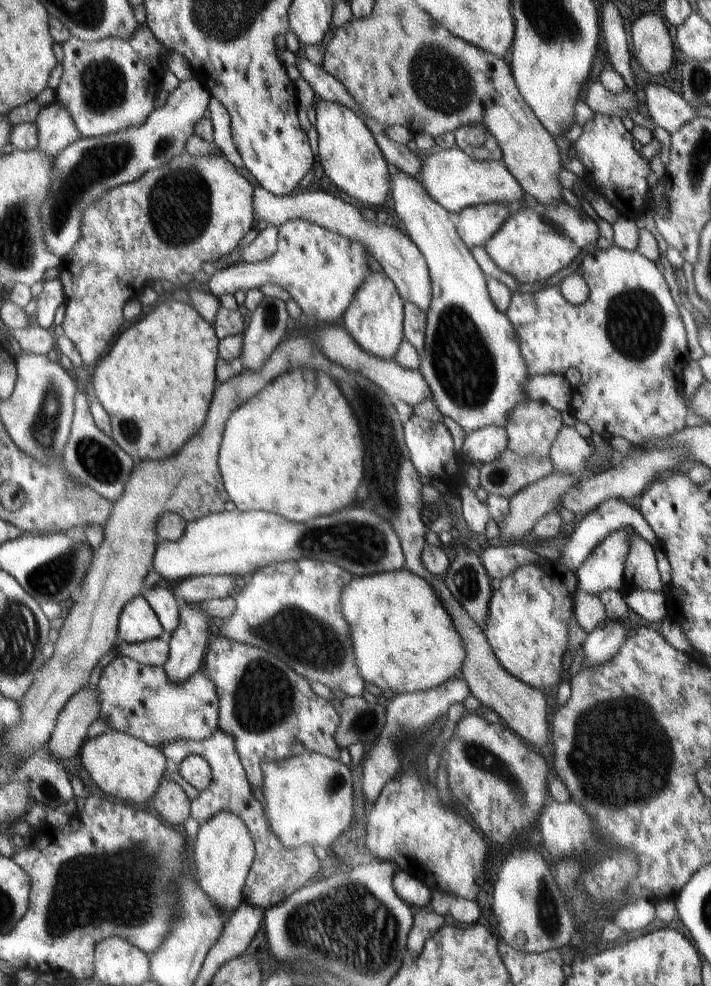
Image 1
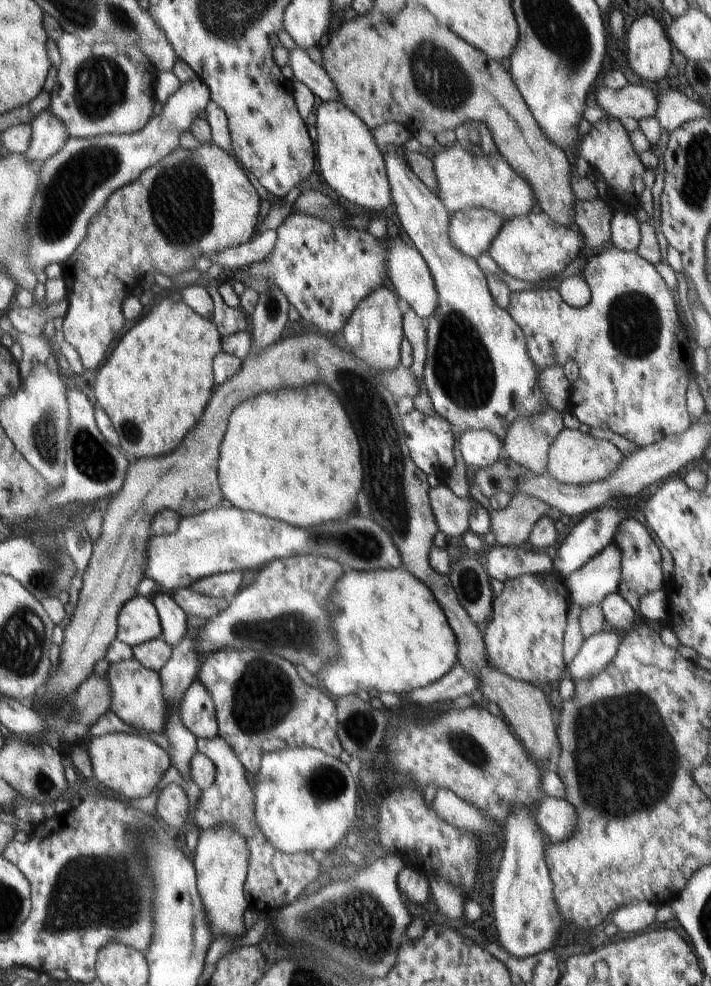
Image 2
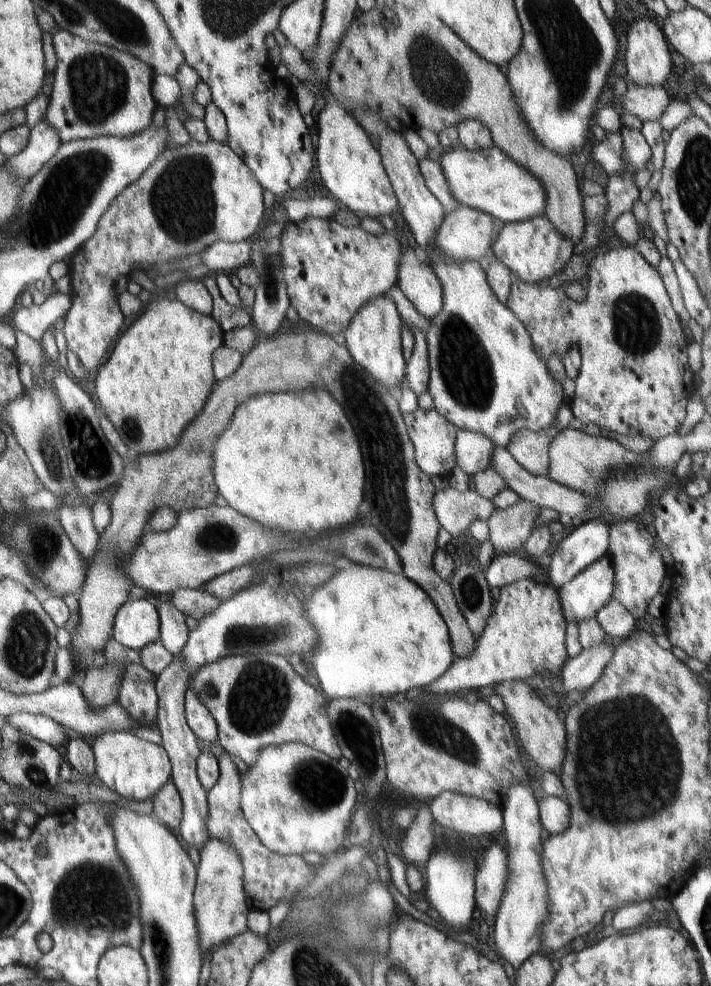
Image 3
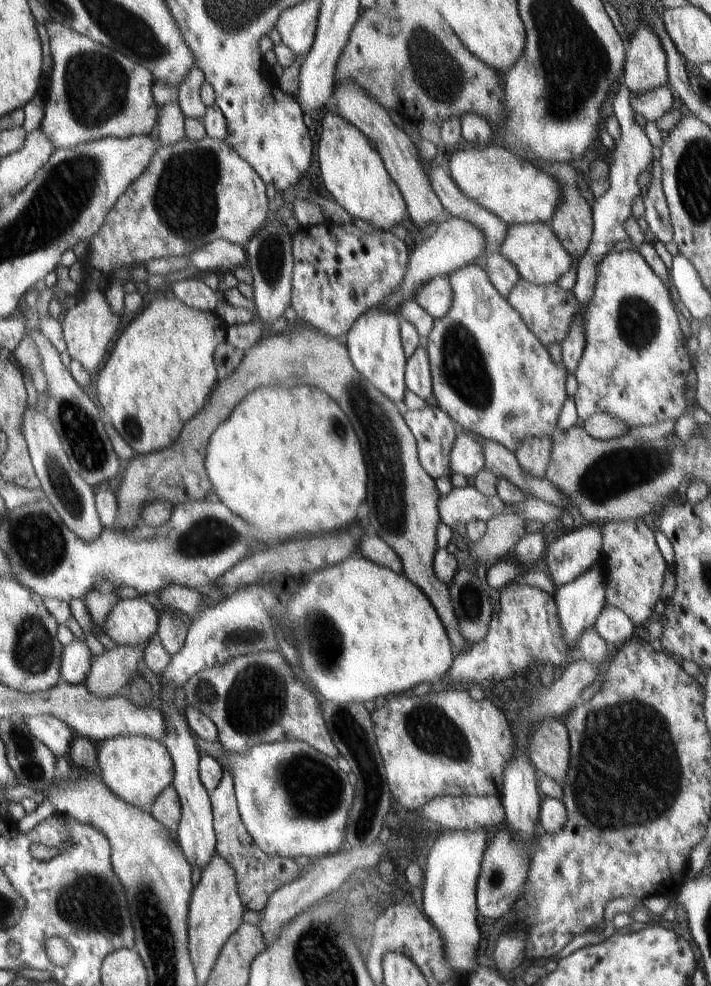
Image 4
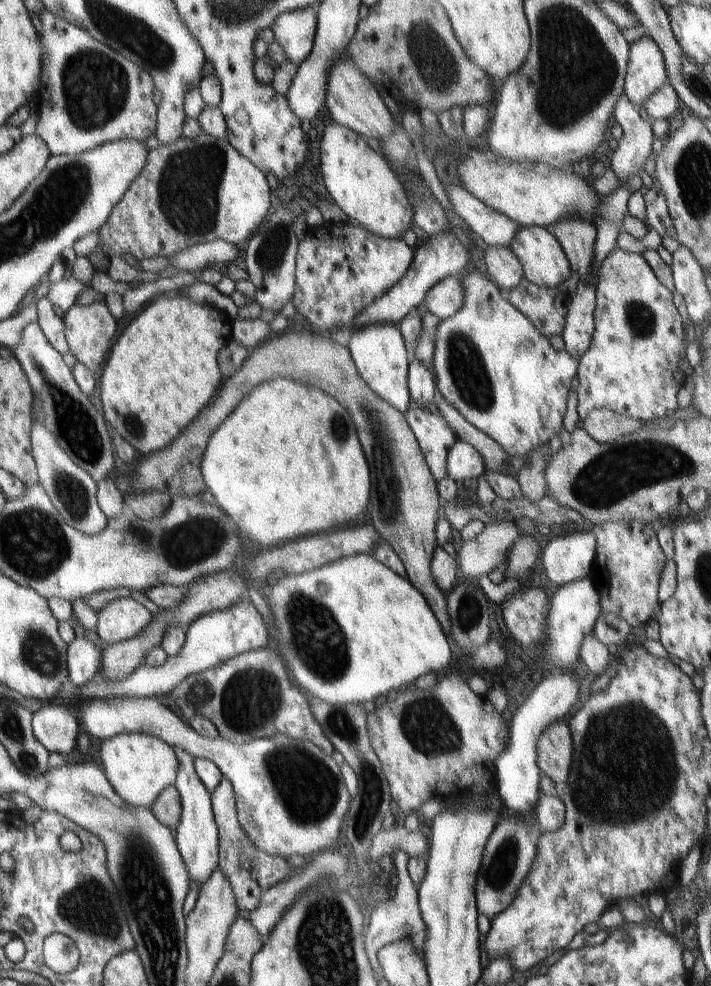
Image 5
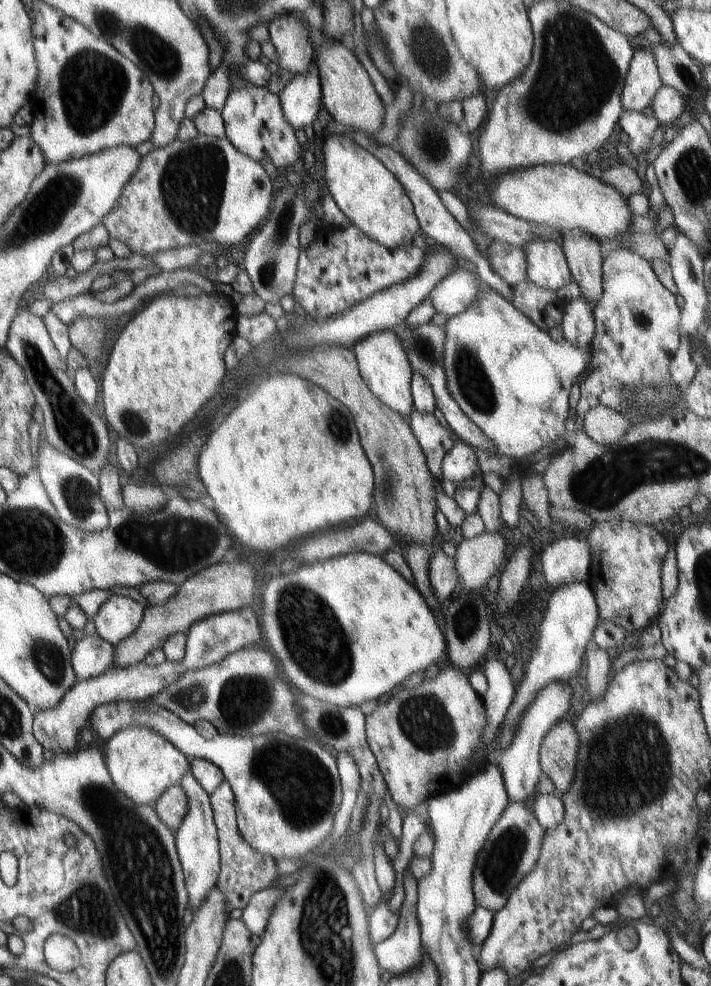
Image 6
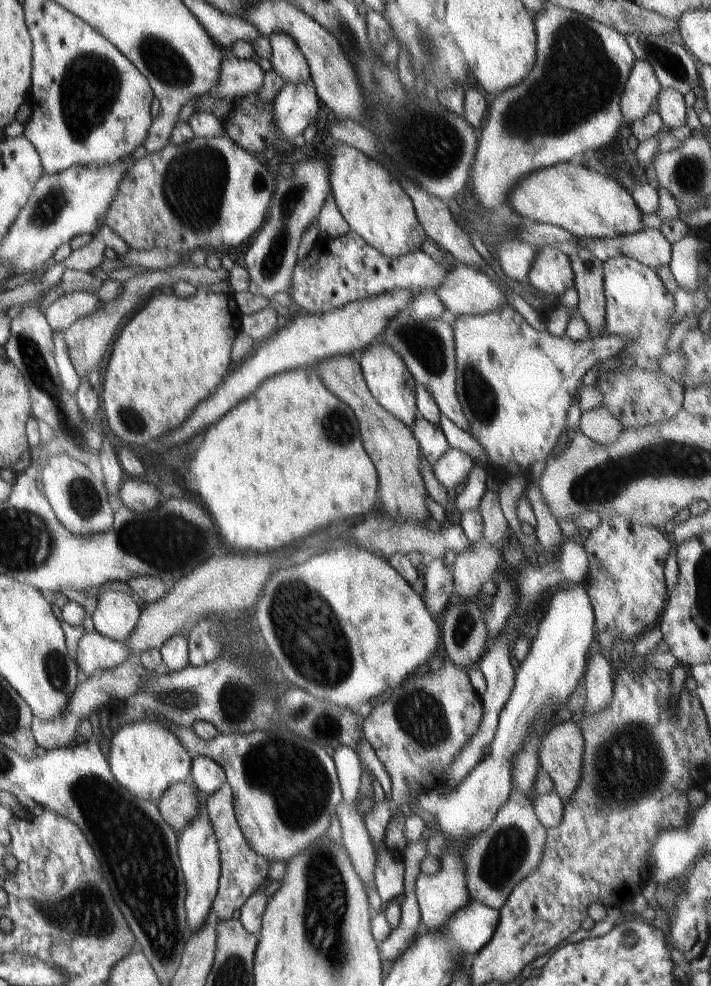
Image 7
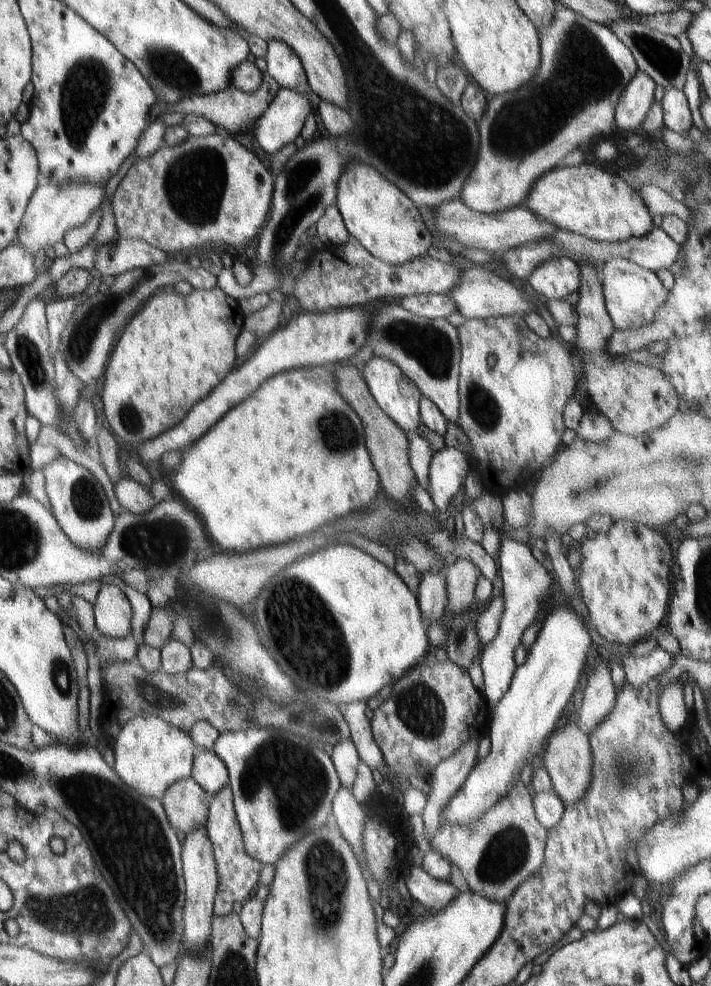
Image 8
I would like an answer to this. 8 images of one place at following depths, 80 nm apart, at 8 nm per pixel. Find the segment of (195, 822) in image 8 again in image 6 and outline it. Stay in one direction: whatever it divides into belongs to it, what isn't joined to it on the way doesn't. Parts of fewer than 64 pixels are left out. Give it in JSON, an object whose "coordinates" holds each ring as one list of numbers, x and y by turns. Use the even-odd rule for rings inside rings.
{"coordinates":[[180,785,168,787,153,804,158,818,173,832,180,828,187,811,187,798]]}

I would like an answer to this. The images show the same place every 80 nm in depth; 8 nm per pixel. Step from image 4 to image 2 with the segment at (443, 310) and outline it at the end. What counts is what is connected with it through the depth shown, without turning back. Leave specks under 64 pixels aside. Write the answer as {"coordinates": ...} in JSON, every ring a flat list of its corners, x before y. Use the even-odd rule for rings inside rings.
{"coordinates":[[384,238,388,242,388,277,394,285,394,290,399,298,405,300,408,305,420,316,425,319,435,312,438,308,438,292,434,286,434,278,415,246,408,246,398,238]]}

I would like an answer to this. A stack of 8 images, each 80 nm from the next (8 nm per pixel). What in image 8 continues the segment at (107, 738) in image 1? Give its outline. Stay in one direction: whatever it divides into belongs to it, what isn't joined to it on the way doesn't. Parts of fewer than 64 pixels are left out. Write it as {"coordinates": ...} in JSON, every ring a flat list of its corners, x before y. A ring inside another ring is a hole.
{"coordinates":[[150,712,129,720,119,730,111,747,114,772,124,784,142,796,160,801,171,784,191,776,196,746,190,735]]}

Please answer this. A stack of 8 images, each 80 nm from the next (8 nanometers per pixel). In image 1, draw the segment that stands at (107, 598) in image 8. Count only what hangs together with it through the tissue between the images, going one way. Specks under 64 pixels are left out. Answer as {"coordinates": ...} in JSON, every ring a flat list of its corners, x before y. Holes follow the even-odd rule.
{"coordinates":[[142,596,130,600,122,610,117,636,126,644,144,643,158,638,167,640,170,637,160,625,148,600]]}

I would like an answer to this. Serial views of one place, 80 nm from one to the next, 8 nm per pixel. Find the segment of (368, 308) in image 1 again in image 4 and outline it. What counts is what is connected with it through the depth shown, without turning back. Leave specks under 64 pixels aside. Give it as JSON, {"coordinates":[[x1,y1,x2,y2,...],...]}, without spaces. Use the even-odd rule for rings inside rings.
{"coordinates":[[370,308,364,312,350,331,346,344,352,365,378,392,382,392,386,398,390,398,399,412,402,414,407,411,404,404,406,393,405,368,407,364,406,356,402,347,400,328,397,314,384,310,384,308]]}

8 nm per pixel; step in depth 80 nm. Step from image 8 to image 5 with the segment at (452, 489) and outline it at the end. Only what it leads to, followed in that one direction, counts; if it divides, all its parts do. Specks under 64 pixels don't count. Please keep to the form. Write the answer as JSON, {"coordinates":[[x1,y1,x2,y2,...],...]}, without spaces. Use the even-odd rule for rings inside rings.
{"coordinates":[[457,440,447,455,446,470,454,482,468,483,472,478,485,476,482,456,470,444]]}

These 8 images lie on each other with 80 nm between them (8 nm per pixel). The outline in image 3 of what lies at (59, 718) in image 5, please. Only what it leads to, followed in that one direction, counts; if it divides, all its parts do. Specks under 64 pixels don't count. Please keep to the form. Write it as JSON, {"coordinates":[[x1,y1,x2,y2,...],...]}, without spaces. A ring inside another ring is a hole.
{"coordinates":[[16,712,16,714,10,714,8,718,4,718,1,722,10,722,14,728,50,744,56,750,64,743,65,738,72,737,69,730,45,715]]}

